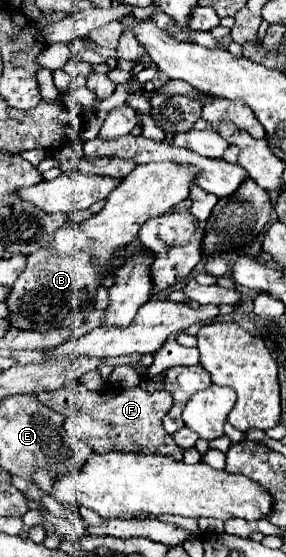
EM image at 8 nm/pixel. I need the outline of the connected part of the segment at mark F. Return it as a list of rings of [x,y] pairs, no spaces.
[[[72,381],[56,391],[42,391],[36,397],[42,405],[64,417],[64,429],[70,437],[84,441],[96,453],[160,453],[172,459],[182,459],[184,455],[162,427],[162,417],[172,409],[172,393],[166,389],[150,393],[138,385],[132,389],[88,391],[80,381]]]

